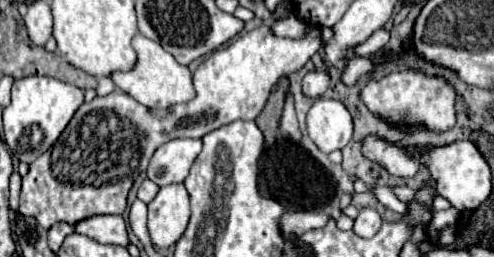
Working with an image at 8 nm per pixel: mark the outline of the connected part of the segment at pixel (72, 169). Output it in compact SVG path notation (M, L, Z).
M261 23L259 27L239 37L225 49L219 49L213 55L209 55L197 67L193 75L197 97L187 103L177 105L177 115L175 115L175 109L151 111L149 107L137 103L131 95L123 91L113 91L105 97L95 97L91 103L83 103L73 115L73 119L69 121L69 125L65 127L65 131L59 135L61 143L55 143L35 163L29 165L29 173L23 177L19 213L23 217L35 217L39 225L45 229L53 227L59 221L75 225L93 215L121 215L127 207L127 193L135 177L147 169L149 159L153 157L157 147L161 147L163 143L171 139L203 137L237 119L253 121L263 111L273 85L281 77L303 69L305 63L315 53L319 53L321 47L323 47L323 39L321 39L319 27L307 25L307 35L303 35L301 39L289 39L289 37L277 37L271 31L271 23Z

